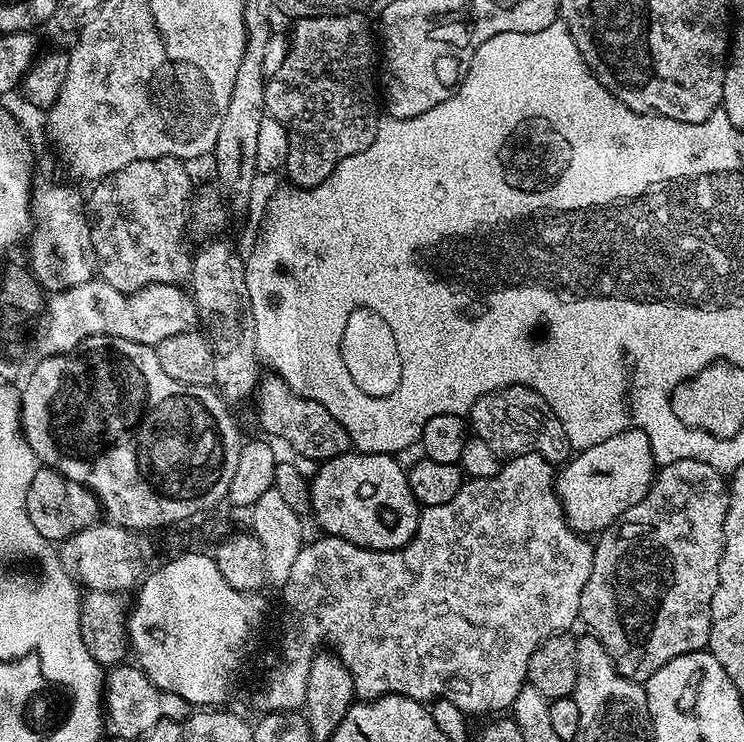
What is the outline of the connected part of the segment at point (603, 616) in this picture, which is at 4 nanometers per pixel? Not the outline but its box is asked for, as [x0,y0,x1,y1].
[579,460,728,685]

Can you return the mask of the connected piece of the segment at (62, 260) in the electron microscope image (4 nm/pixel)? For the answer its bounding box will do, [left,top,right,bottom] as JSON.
[27,179,97,293]

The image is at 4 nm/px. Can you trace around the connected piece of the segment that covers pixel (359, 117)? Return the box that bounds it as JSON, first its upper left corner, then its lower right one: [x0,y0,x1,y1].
[264,12,382,188]

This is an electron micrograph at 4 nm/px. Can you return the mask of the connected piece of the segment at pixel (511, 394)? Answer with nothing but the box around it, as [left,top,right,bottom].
[470,384,574,466]

